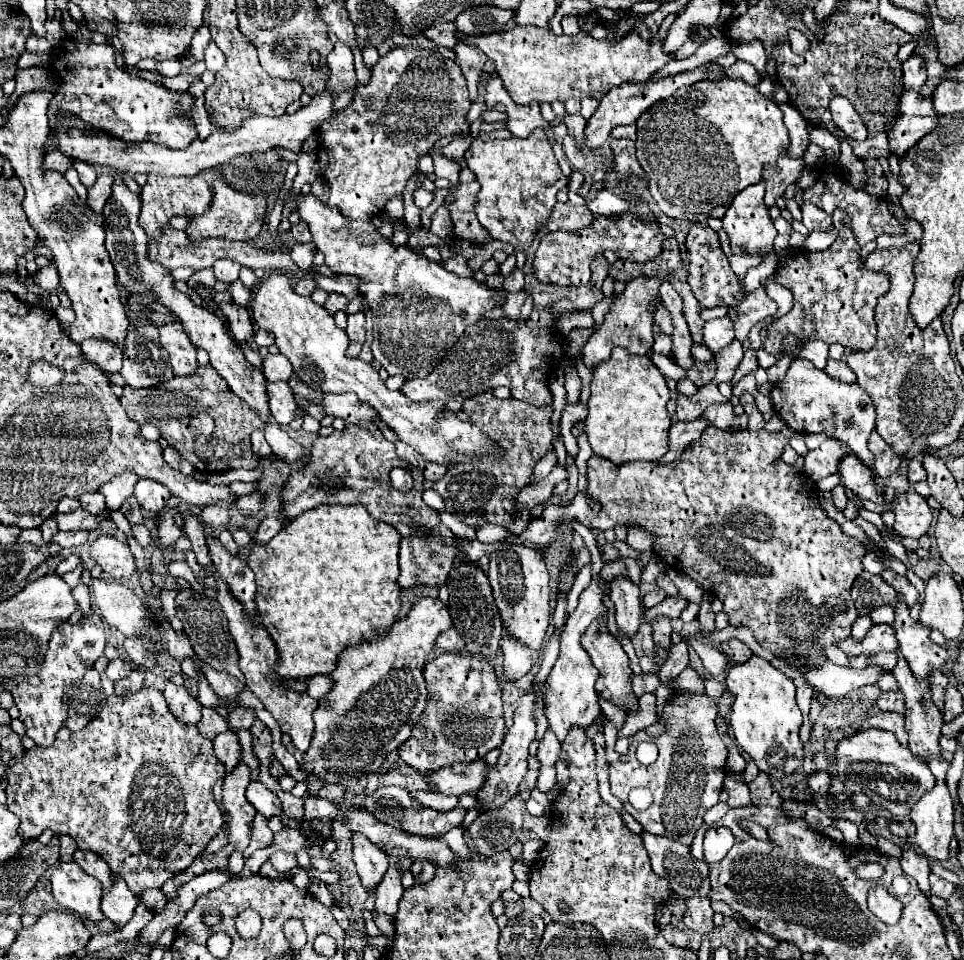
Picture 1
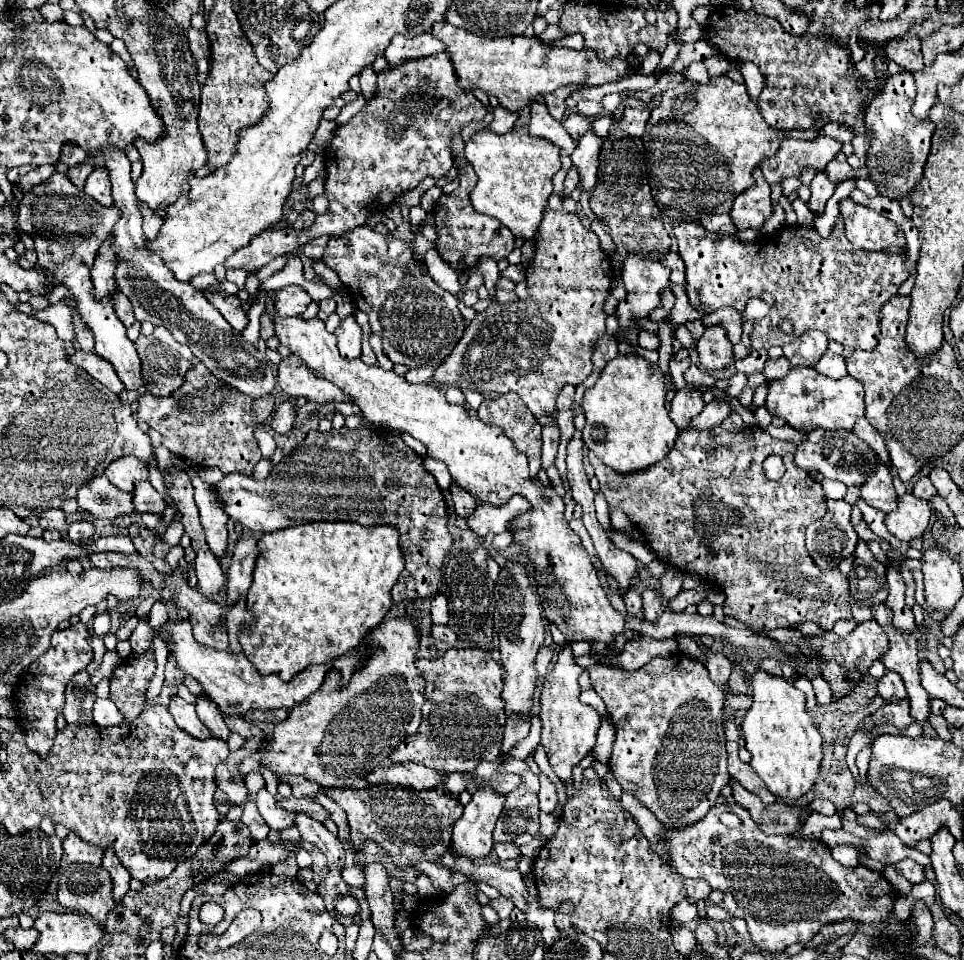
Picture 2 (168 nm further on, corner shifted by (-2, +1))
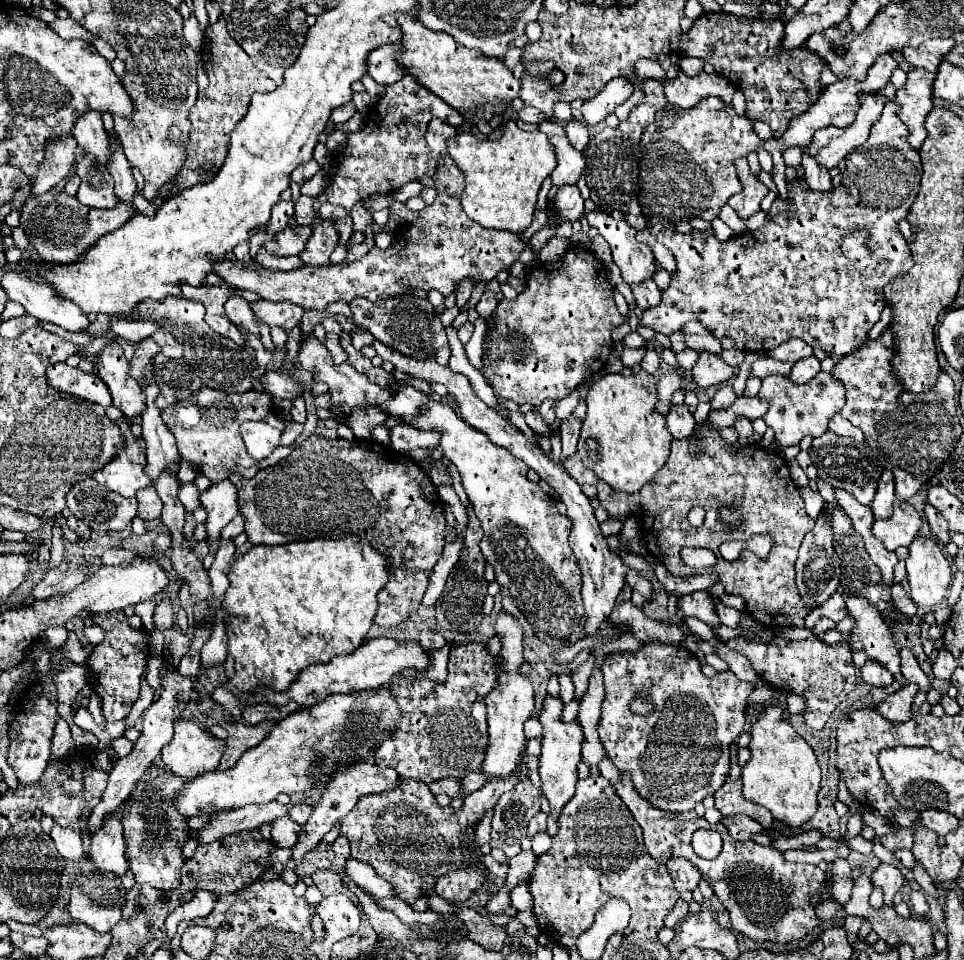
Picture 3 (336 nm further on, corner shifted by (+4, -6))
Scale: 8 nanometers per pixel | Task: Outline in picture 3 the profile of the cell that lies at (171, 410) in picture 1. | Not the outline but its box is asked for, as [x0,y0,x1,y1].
[162,386,272,482]

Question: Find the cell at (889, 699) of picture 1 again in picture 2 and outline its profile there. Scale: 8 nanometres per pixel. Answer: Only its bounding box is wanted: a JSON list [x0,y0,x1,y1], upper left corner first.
[878,671,906,703]

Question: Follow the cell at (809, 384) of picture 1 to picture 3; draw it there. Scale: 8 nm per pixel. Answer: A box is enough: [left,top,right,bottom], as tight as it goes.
[758,372,846,446]

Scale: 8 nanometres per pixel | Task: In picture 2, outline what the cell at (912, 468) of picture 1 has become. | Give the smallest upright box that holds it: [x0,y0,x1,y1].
[912,477,936,501]

